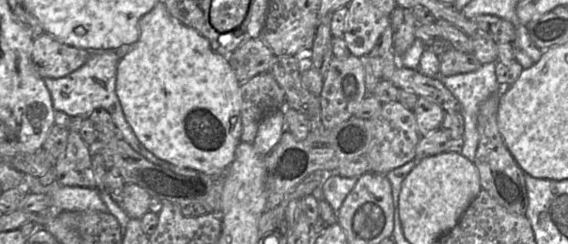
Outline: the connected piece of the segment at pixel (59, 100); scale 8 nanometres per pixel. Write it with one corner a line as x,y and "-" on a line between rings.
91,50
88,60
77,70
61,78
45,78
45,85
48,88
54,110
60,110
71,116
87,117
96,108
104,108
112,117
118,129
119,137
123,138
136,152
144,156
154,164
173,171
178,175
193,177
199,174
198,171
182,168
156,157
147,150
134,134
127,122
120,101
115,91
116,71
120,60
116,50

